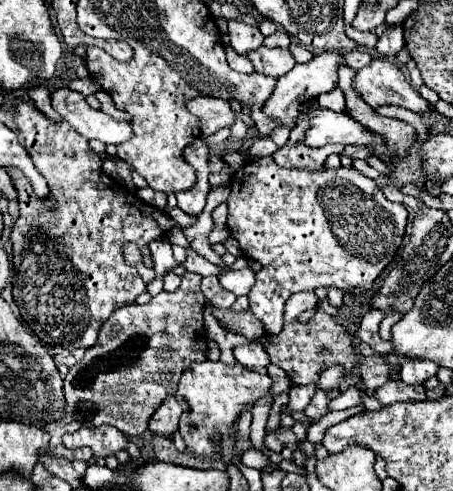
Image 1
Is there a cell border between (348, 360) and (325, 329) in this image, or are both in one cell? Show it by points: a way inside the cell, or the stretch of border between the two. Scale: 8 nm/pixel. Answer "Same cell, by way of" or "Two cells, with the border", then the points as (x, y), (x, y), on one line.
Same cell, by way of (336, 347)

